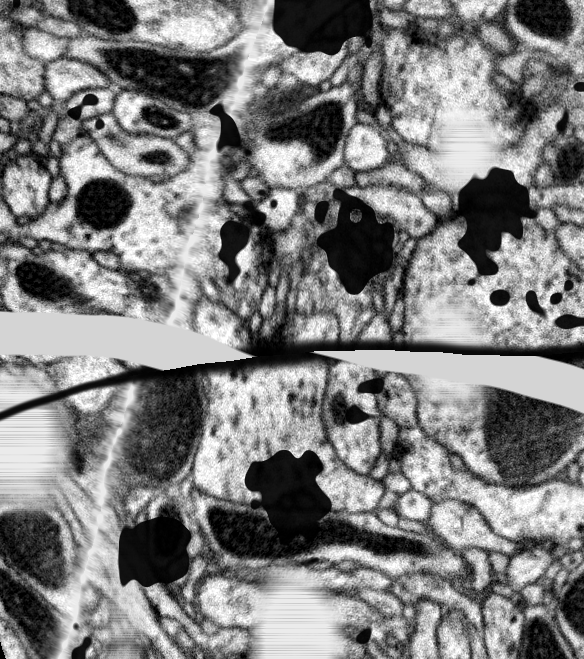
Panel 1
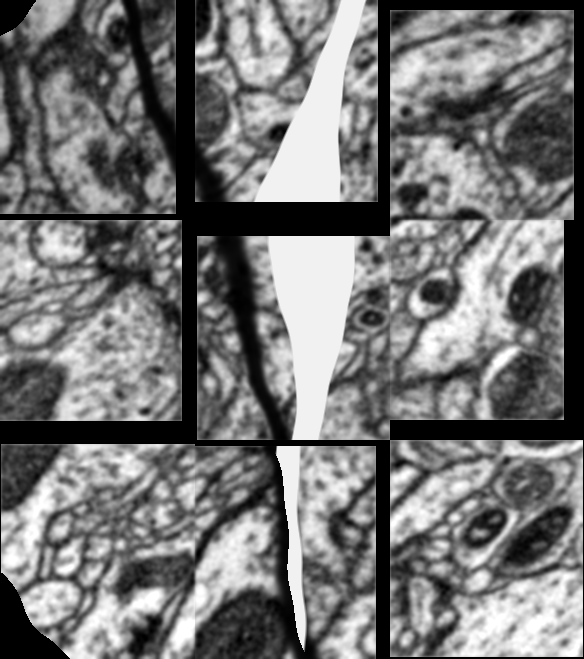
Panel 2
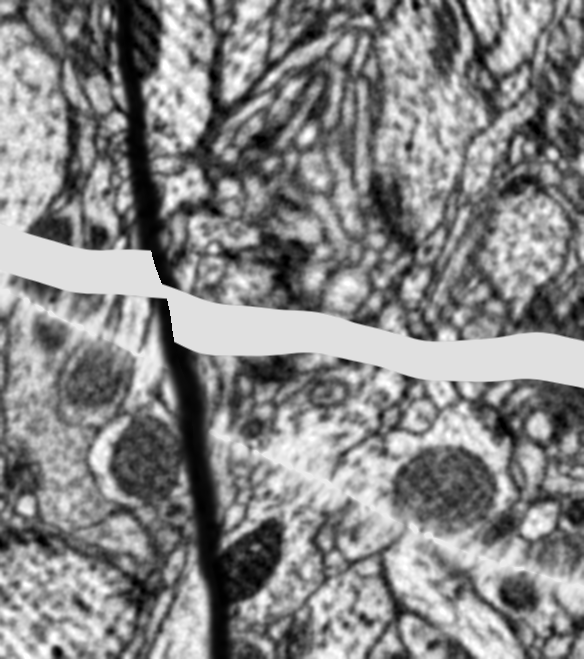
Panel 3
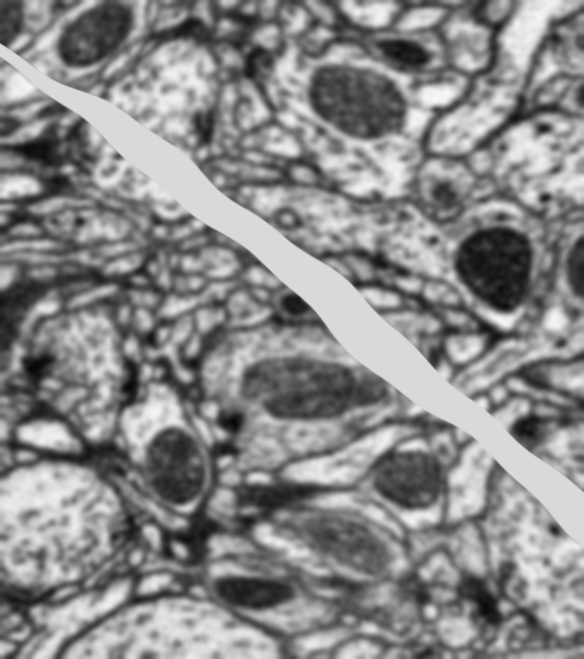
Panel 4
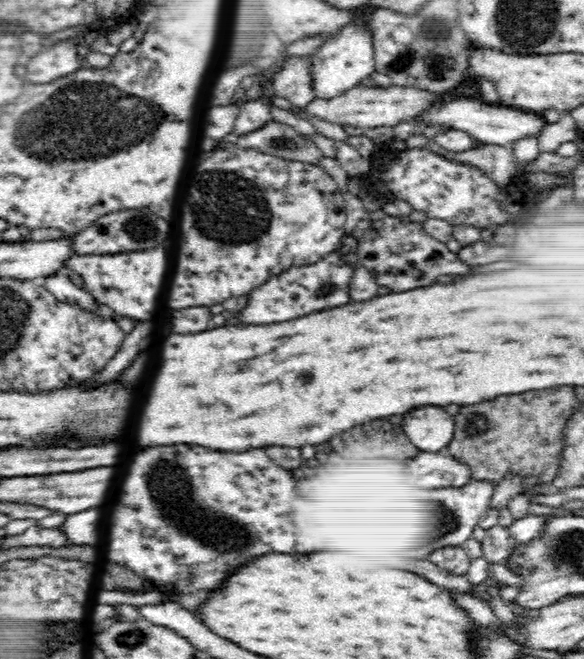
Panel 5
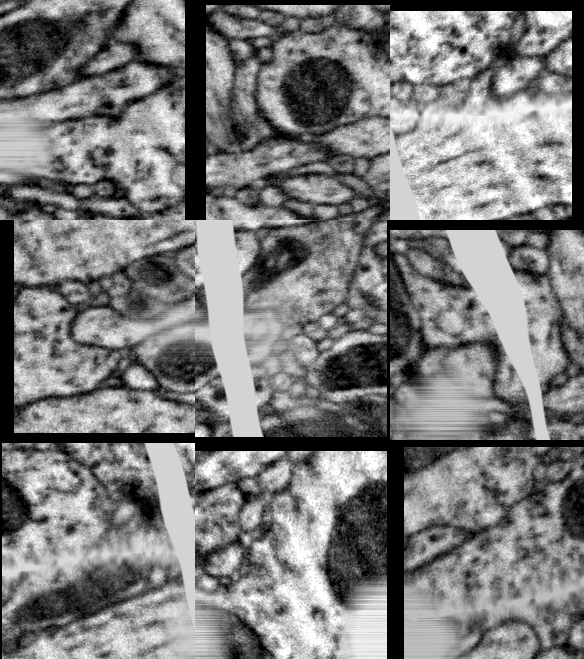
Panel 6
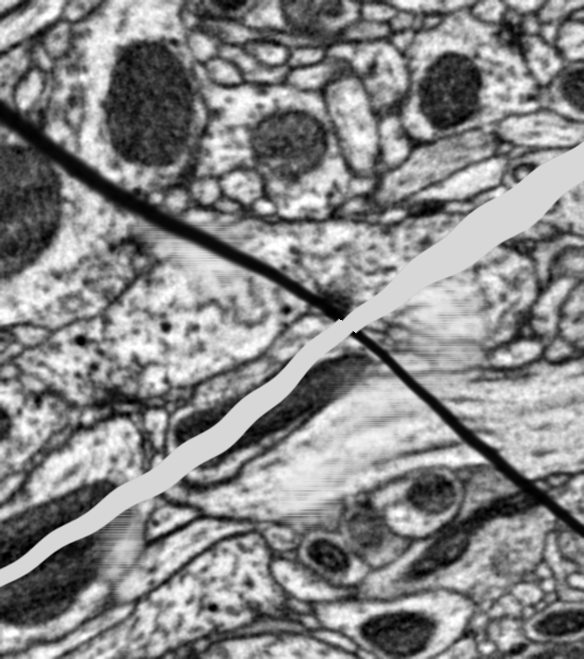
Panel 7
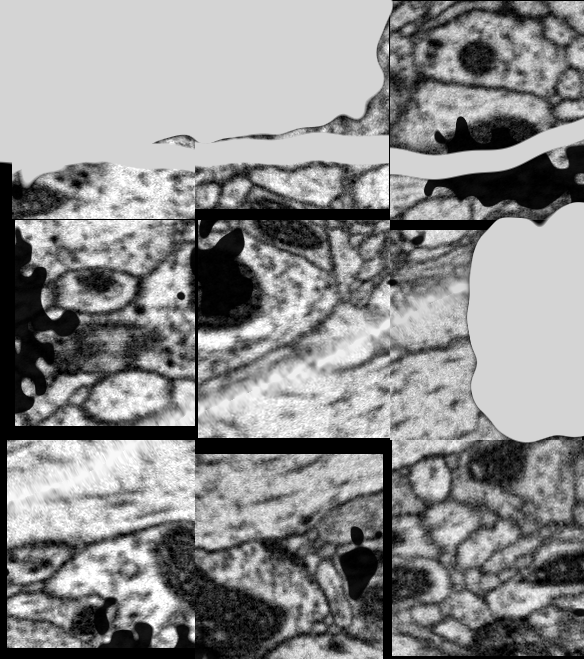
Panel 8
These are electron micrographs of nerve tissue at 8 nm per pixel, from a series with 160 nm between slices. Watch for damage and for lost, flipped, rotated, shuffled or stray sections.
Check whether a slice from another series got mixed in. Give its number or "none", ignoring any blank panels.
1

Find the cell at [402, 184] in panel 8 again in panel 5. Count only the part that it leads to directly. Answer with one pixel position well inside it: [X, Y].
[492, 124]

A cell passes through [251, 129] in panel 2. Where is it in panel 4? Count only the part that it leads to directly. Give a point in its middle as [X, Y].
[445, 180]

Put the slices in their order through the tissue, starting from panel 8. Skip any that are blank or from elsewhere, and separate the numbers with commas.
8, 5, 6, 7, 2, 3, 4

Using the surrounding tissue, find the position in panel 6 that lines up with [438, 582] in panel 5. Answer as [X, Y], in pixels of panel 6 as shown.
[206, 406]

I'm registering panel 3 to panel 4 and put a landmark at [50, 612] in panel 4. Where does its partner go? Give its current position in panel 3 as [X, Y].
[93, 26]

